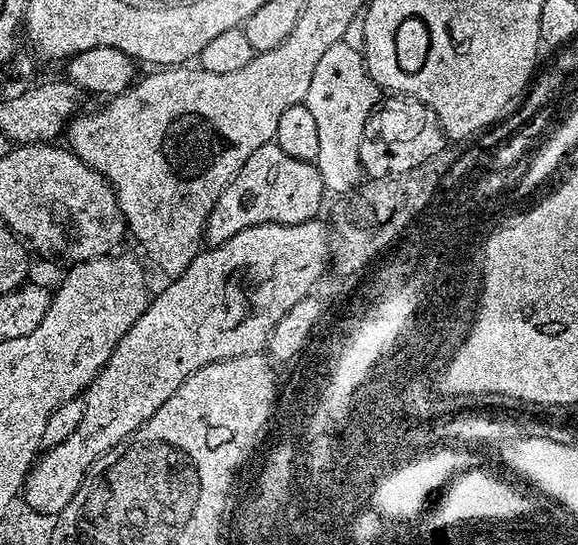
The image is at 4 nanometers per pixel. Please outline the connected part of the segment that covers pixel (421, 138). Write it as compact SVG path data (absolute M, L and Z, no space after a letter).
M383 97L368 116L360 136L359 160L363 175L367 179L393 178L436 156L443 144L442 126L428 104L419 98Z

